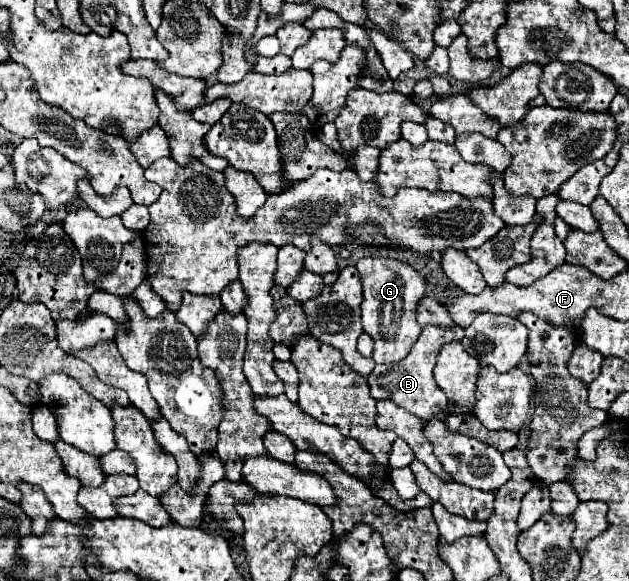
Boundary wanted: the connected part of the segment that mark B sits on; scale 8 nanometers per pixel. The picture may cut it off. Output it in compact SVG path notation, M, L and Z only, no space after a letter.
M433 325L423 327L419 339L415 341L411 353L399 361L399 363L387 363L387 365L375 365L375 369L369 375L369 387L371 387L371 397L373 399L389 399L393 403L397 403L399 407L403 407L405 411L421 417L423 421L431 421L431 419L439 419L445 421L449 411L447 411L447 399L443 395L443 391L437 387L437 383L433 381L433 367L435 367L435 357L439 353L439 349L449 343L449 341L457 341L463 339L463 329L455 327L455 329L439 329Z

